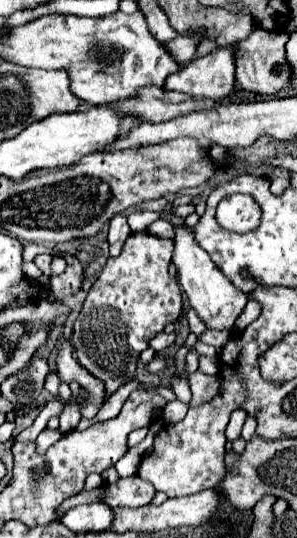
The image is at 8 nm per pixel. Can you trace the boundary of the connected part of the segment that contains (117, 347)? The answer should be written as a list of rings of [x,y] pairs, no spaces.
[[[149,232],[131,234],[121,254],[107,260],[75,320],[71,340],[77,358],[93,376],[105,382],[107,396],[133,378],[139,354],[149,340],[181,314],[181,290],[177,280],[169,276],[171,254],[173,240],[163,240]]]

